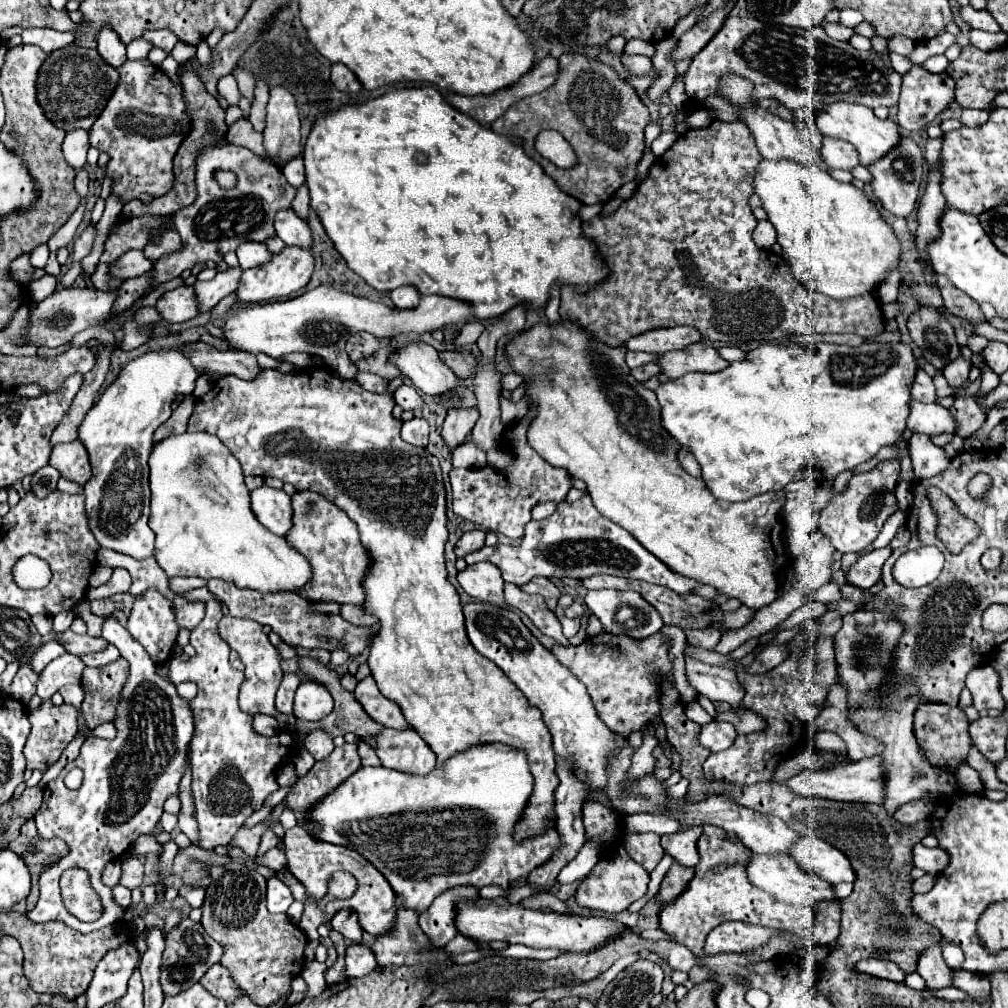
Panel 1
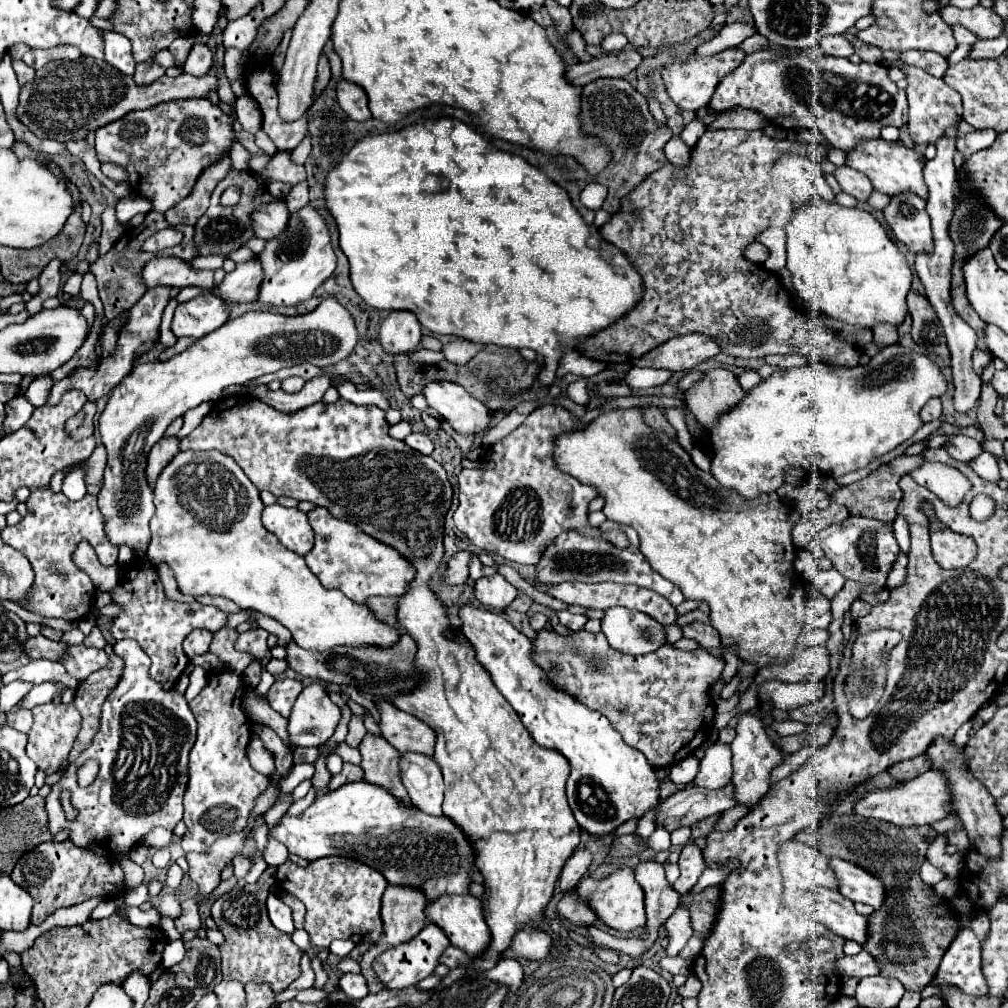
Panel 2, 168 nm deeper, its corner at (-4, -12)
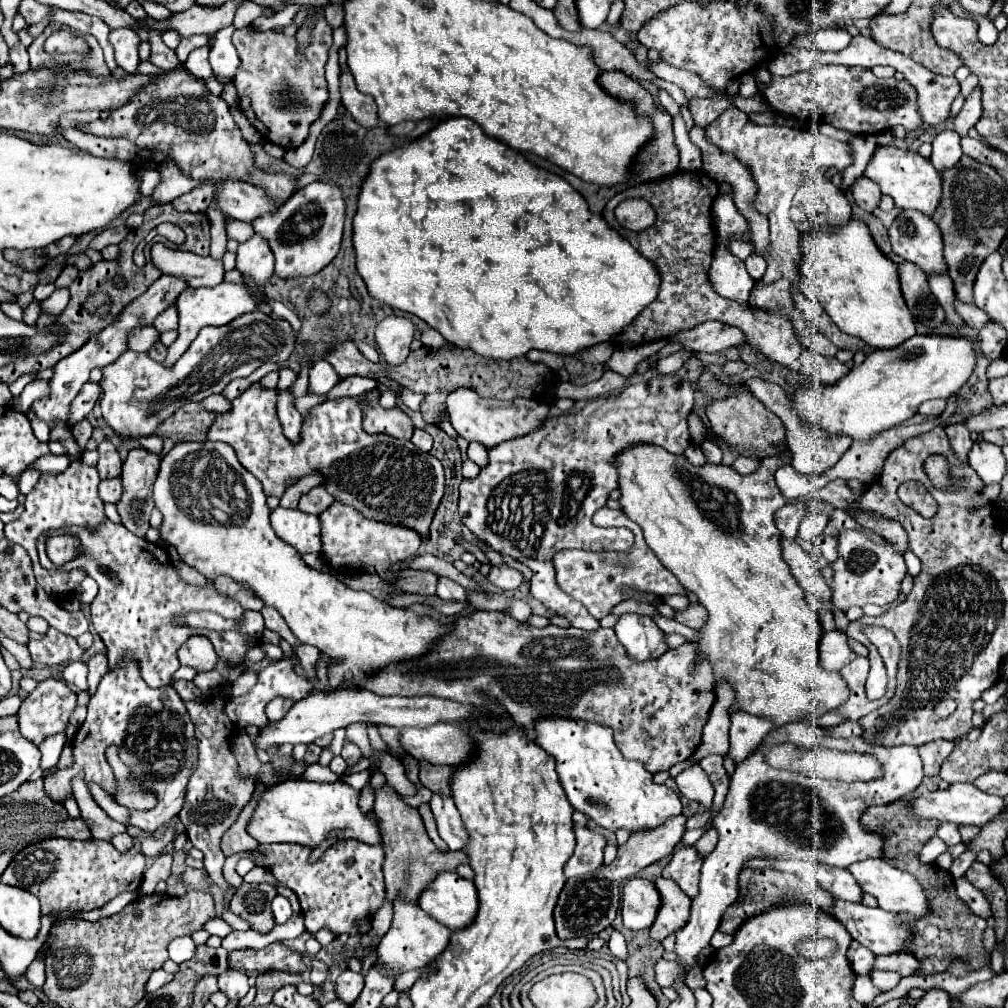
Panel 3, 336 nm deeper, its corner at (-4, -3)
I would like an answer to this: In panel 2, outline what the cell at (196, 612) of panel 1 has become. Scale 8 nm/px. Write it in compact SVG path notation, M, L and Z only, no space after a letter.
M193 629L189 633L189 637L185 637L183 641L183 649L187 653L187 657L193 657L193 655L201 655L201 653L207 653L209 649L209 643L211 643L211 633L207 629Z

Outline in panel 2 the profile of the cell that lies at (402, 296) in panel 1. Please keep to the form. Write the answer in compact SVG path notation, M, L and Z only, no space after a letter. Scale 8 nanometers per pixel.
M393 311L381 325L379 341L391 353L409 353L421 341L421 323L409 311Z

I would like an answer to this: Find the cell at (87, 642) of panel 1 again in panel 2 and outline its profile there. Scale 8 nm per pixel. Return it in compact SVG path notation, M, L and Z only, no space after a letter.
M43 635L29 637L29 641L23 645L23 649L31 659L61 661L61 657L65 657L65 641L51 641Z

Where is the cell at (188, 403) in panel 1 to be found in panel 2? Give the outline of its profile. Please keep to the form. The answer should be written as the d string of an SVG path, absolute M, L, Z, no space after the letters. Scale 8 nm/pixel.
M163 437L149 453L149 465L147 465L147 479L151 485L155 485L157 475L163 471L163 467L175 457L179 451L179 437Z

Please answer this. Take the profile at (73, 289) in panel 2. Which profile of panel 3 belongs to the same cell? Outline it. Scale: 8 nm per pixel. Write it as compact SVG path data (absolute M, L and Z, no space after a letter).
M59 288L55 290L45 302L41 302L41 314L49 314L49 316L59 316L69 300L69 292L67 288Z

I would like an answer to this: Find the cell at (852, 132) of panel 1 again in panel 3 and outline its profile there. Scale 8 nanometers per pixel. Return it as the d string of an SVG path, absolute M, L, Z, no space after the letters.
M879 146L867 164L865 176L881 186L883 194L893 196L895 206L901 210L919 210L925 216L933 216L937 202L941 200L941 174L931 166L927 158L921 158L913 150L899 150L893 146Z

